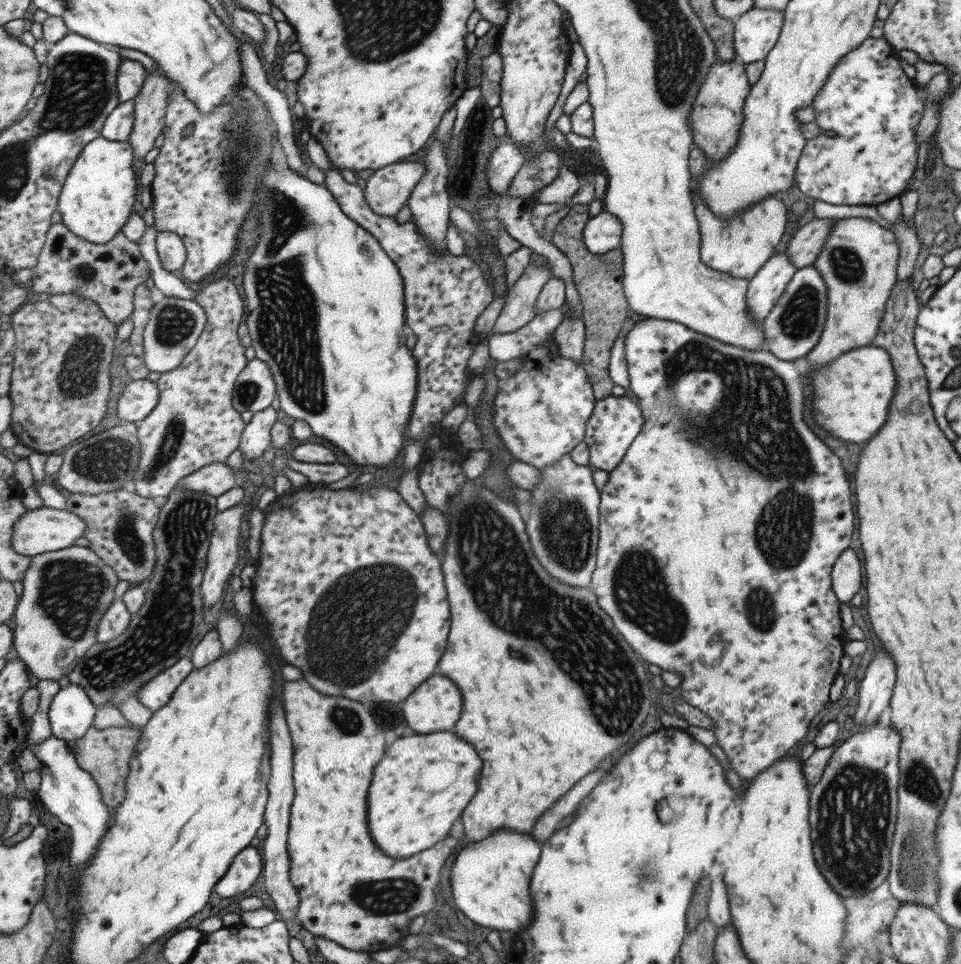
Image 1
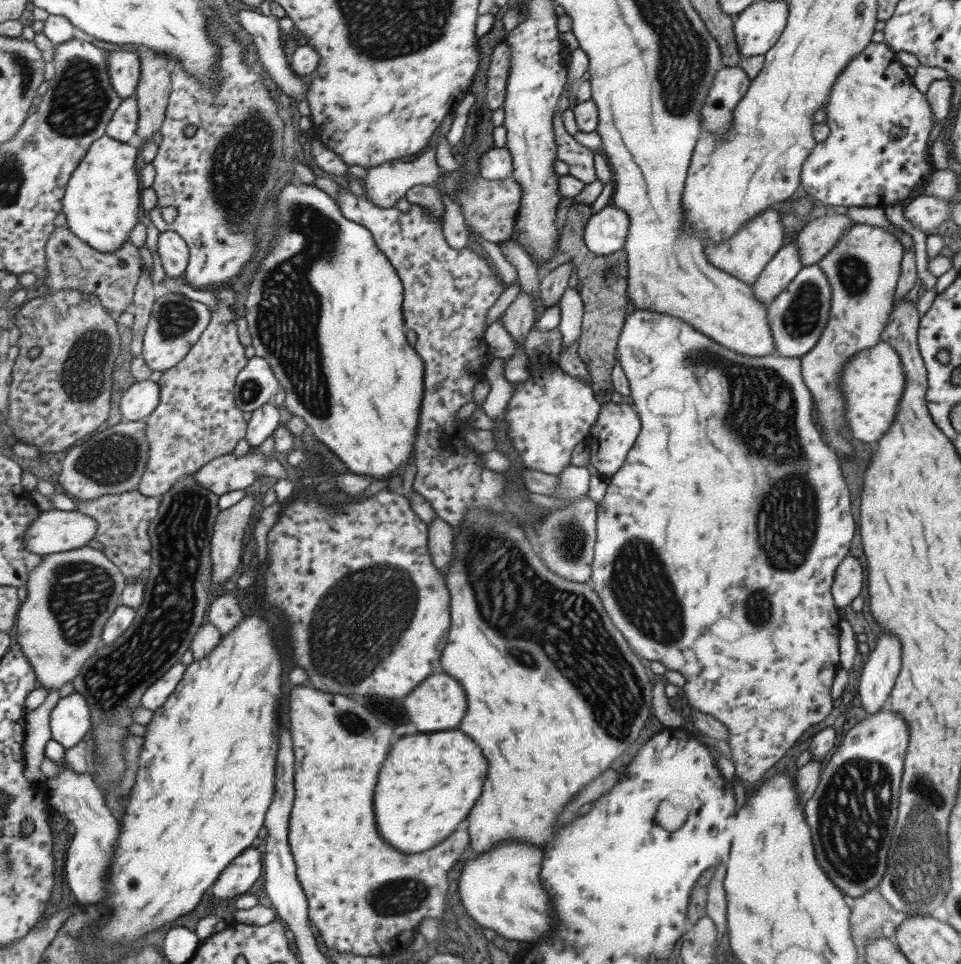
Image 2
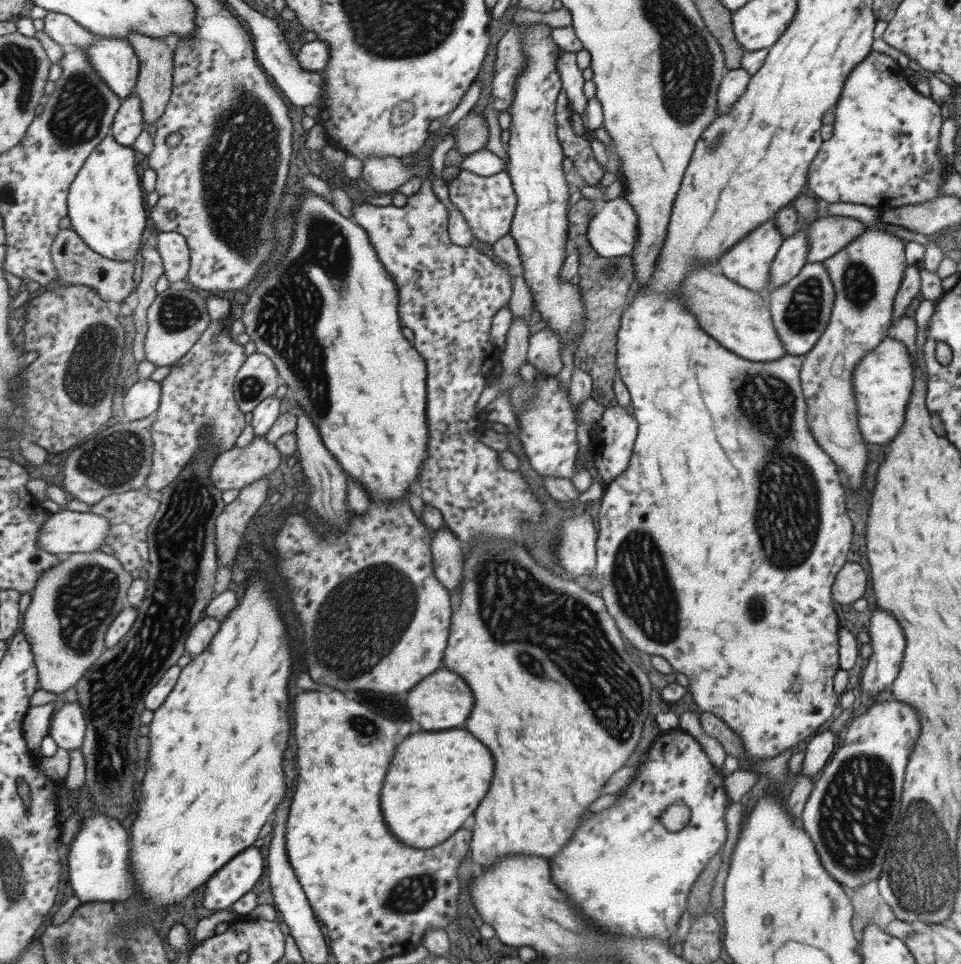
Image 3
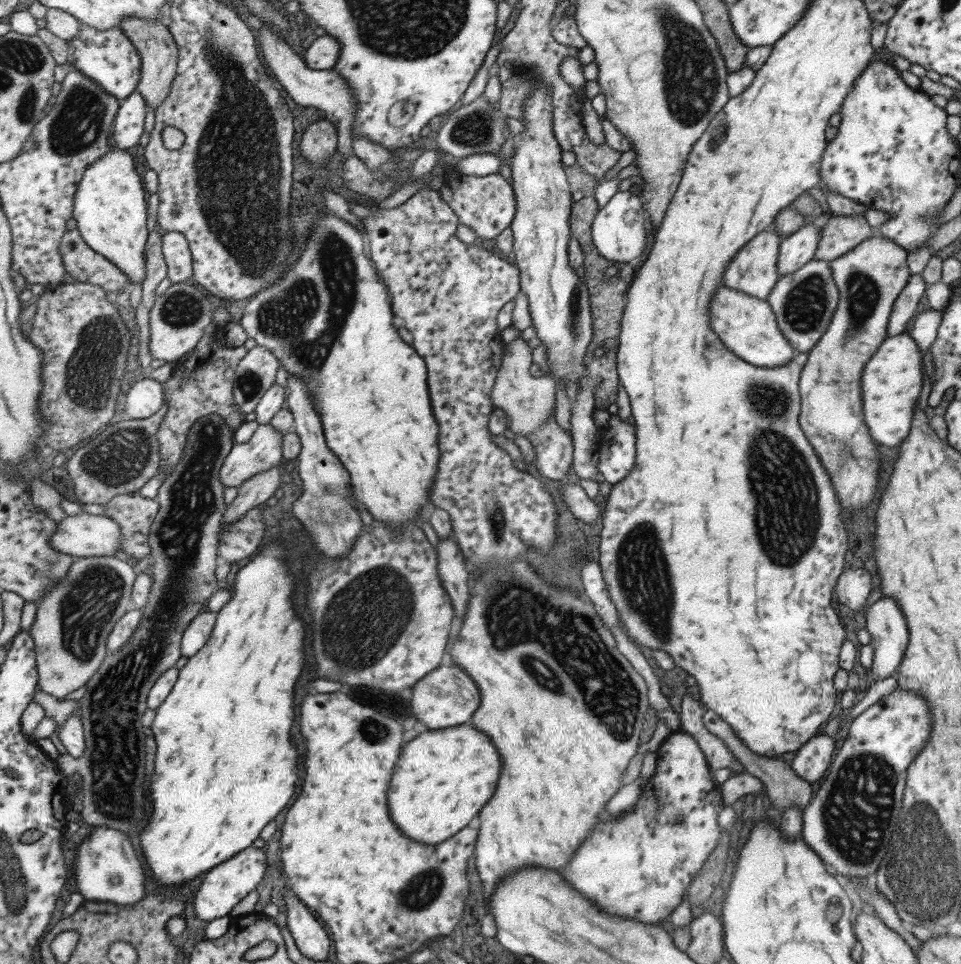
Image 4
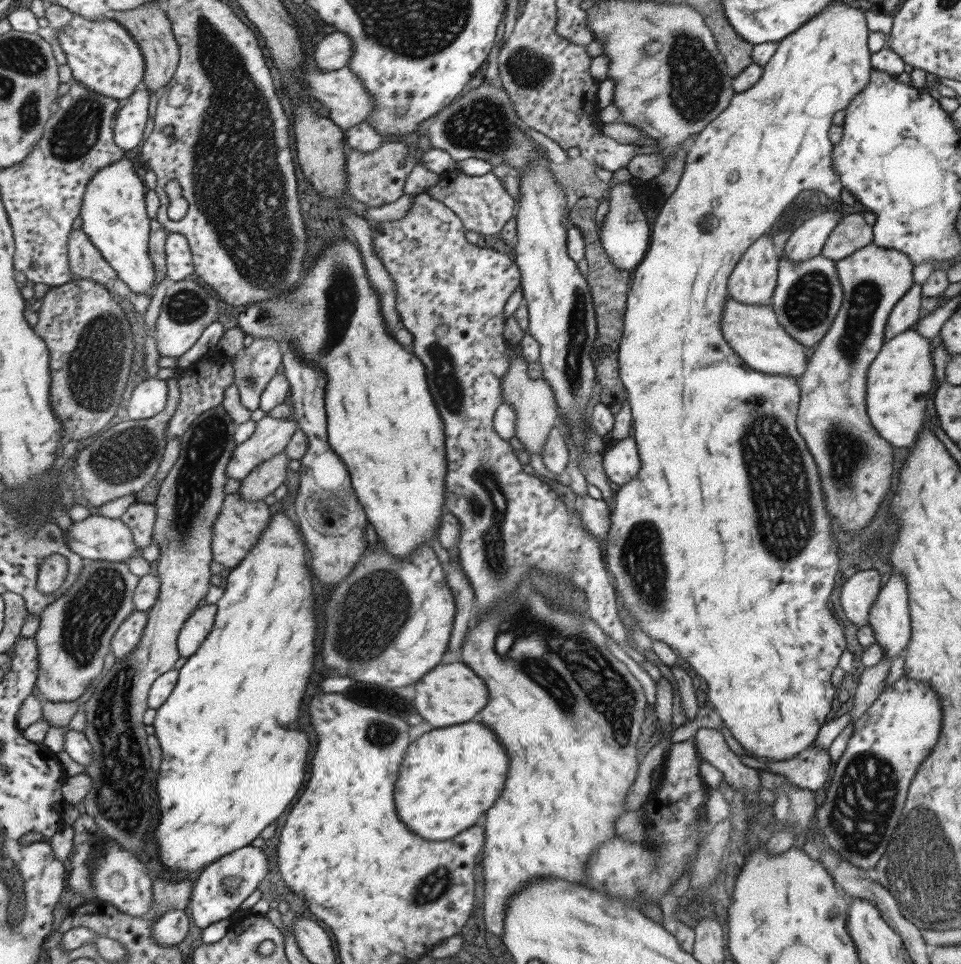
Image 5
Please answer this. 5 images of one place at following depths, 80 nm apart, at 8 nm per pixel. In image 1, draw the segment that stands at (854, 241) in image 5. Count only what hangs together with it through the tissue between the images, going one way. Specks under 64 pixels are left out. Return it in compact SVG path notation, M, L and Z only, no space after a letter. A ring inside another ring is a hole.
M814 218L808 224L801 226L793 238L785 244L785 257L787 260L797 269L806 266L812 266L813 261L819 256L823 244L825 244L825 238L831 230L831 226L835 224L837 220L825 218Z

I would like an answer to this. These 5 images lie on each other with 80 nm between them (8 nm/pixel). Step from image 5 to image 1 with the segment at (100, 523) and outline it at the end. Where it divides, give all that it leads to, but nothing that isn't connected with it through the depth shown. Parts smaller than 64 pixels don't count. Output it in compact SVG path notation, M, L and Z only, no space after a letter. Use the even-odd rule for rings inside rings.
M39 507L26 512L20 521L16 522L13 531L12 545L19 554L37 556L41 553L56 551L75 544L77 538L84 536L86 522L74 512L51 507Z

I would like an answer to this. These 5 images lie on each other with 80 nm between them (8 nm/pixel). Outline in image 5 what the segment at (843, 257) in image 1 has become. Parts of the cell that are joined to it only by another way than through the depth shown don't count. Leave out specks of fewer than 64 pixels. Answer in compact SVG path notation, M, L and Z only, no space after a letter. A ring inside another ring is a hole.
M871 243L841 260L834 261L834 265L841 291L843 291L842 301L823 338L809 351L806 365L797 380L800 390L797 430L817 464L821 492L825 496L827 514L833 520L833 527L845 532L861 532L869 524L879 504L889 492L893 462L891 454L893 446L878 437L866 413L864 397L866 370L884 342L883 333L890 310L913 286L912 262L899 250L879 248Z

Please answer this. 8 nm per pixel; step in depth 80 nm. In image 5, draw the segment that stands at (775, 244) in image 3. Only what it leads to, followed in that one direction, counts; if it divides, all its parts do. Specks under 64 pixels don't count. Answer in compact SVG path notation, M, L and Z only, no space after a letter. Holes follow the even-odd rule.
M762 235L734 264L727 280L728 294L737 302L769 306L777 269L778 258L771 236Z

